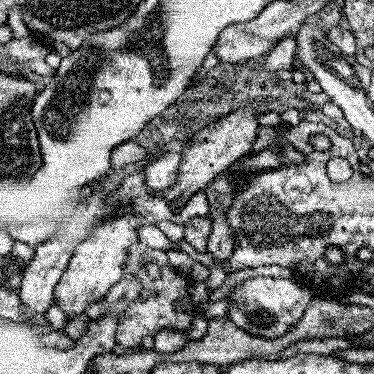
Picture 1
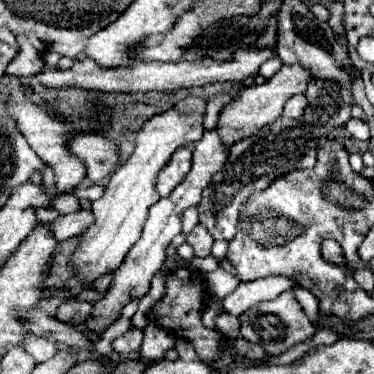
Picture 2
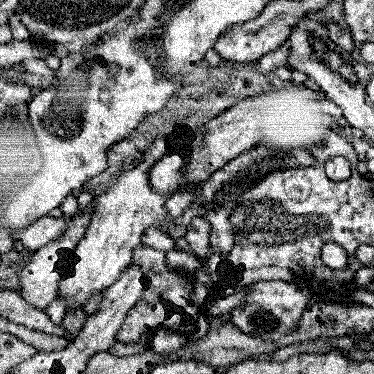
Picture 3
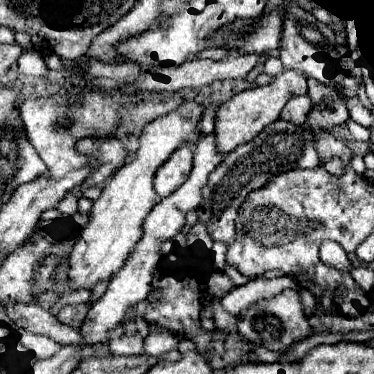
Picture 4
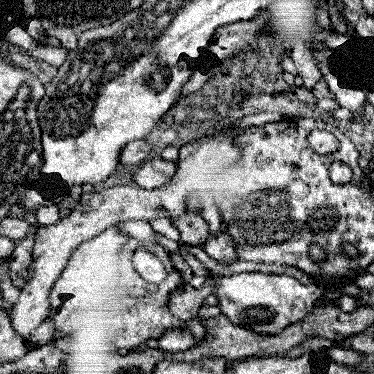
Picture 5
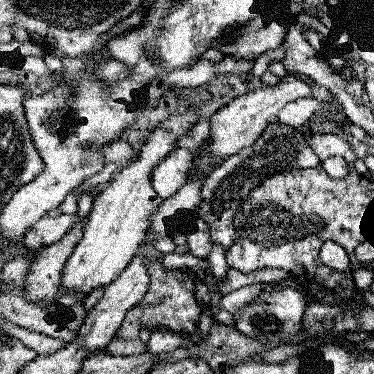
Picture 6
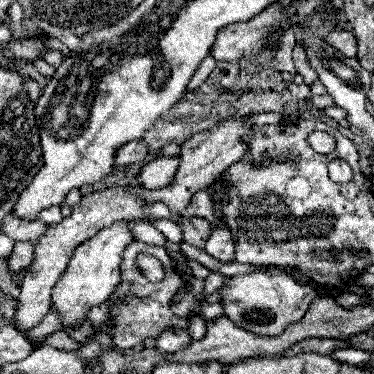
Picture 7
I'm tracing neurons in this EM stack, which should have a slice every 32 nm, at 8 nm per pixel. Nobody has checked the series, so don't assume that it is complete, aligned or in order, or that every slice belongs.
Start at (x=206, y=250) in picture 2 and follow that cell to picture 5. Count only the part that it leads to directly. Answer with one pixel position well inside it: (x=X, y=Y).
(x=195, y=231)

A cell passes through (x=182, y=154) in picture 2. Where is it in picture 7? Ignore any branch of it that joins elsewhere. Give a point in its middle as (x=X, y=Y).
(x=156, y=175)

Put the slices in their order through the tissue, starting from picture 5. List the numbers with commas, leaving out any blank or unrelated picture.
5, 7, 1, 3, 6, 4, 2

